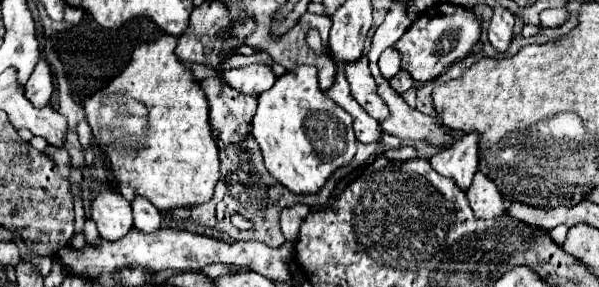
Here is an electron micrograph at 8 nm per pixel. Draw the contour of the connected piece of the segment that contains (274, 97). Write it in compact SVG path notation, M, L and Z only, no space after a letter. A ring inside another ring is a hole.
M300 65L294 69L294 73L286 73L278 77L270 91L260 93L258 109L252 121L252 135L256 143L260 145L268 173L280 185L290 189L290 193L294 195L316 195L324 187L324 183L330 179L330 175L336 169L350 165L356 155L356 137L352 131L352 117L340 105L328 99L324 91L320 91L316 67L310 67L310 65Z

